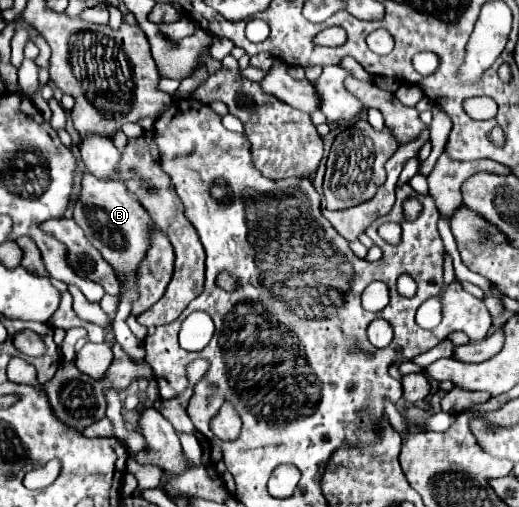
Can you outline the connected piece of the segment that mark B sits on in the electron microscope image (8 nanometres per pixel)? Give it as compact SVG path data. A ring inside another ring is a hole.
M84 174L80 204L74 206L74 220L78 222L78 226L82 230L86 230L86 238L112 264L112 268L116 270L116 278L122 284L120 306L118 306L118 312L116 312L116 316L112 320L116 342L122 344L122 348L126 350L126 354L134 362L146 364L144 362L144 356L146 356L144 354L144 346L130 332L130 328L126 324L126 318L132 314L132 304L138 298L138 288L136 288L138 266L140 266L142 258L146 256L146 250L150 246L150 236L152 236L154 230L158 230L158 226L154 224L154 220L150 218L146 208L134 196L130 196L130 192L126 190L124 182L118 182L118 180L98 180L92 174Z

